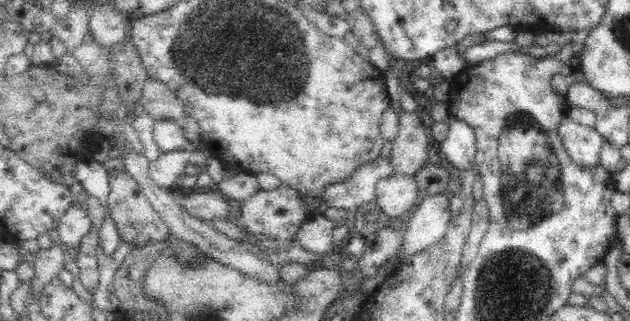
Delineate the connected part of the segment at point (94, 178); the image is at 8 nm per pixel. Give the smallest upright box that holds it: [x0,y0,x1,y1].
[73,158,109,207]

